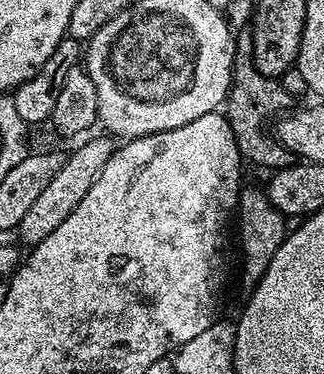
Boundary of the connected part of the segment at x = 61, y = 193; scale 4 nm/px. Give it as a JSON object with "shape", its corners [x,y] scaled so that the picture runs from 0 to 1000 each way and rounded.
{"shape":[[[312,364],[259,380],[219,420],[207,417],[194,428],[185,457],[173,457],[173,468],[160,468],[160,479],[148,479],[148,500],[136,500],[136,511],[123,511],[123,521],[99,540],[99,556],[74,572],[74,586],[62,586],[56,599],[49,631],[59,634],[52,642],[71,658],[80,652],[80,660],[102,660],[120,655],[136,639],[148,639],[148,628],[160,628],[160,618],[173,618],[173,607],[185,607],[185,596],[198,596],[198,586],[210,586],[210,575],[222,575],[222,564],[247,543],[247,532],[259,532],[259,521],[272,521],[284,489],[296,489],[321,436],[333,425],[346,425],[358,396],[349,364]]]}

